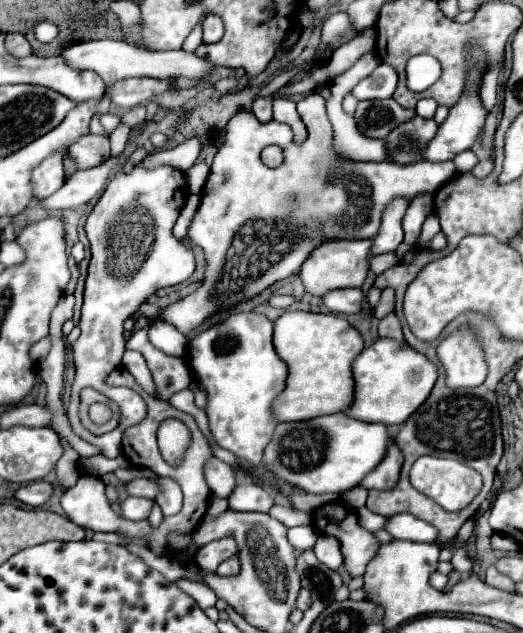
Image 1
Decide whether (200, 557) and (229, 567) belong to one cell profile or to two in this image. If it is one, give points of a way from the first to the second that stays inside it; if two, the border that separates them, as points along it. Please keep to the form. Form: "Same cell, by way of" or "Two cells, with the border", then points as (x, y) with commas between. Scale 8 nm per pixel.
Two cells, with the border (216, 572), (217, 568), (225, 560), (231, 559), (231, 556), (238, 555)

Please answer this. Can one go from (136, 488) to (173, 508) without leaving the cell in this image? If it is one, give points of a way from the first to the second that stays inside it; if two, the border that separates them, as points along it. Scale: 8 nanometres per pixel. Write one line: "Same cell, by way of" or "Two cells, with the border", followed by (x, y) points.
Two cells, with the border (154, 500), (162, 492), (162, 487), (156, 480)

